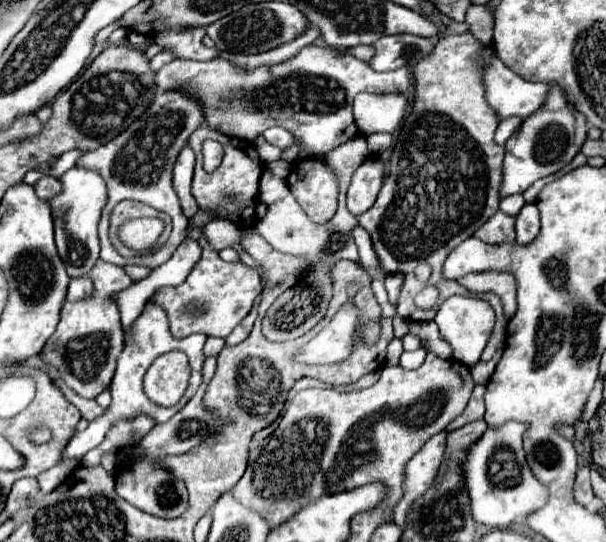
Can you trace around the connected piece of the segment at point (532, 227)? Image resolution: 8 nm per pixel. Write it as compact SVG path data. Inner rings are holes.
M526 203L516 217L516 241L530 243L540 231L540 211L534 203Z

